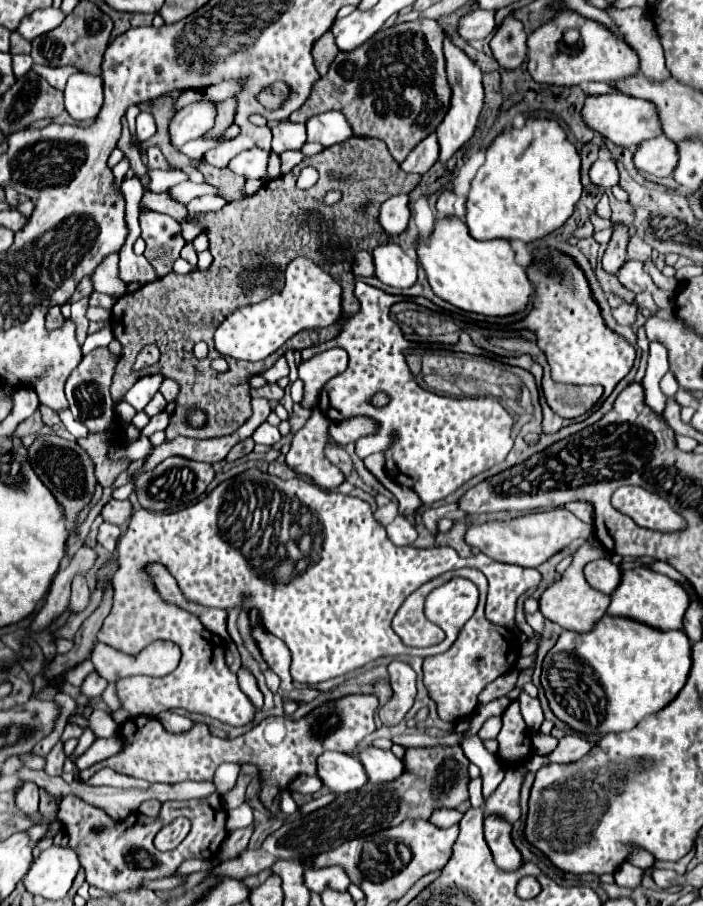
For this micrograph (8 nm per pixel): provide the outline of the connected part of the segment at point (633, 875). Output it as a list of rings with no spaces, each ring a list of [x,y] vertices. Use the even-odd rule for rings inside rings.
[[[624,862],[618,866],[618,872],[614,874],[614,880],[622,888],[638,888],[642,884],[644,870],[638,866],[632,866],[630,862]]]

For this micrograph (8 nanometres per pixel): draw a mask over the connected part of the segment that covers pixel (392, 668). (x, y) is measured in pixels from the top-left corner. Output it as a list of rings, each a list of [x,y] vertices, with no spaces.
[[[392,661],[388,666],[393,696],[378,710],[384,726],[396,726],[410,710],[416,696],[417,674],[403,661]]]

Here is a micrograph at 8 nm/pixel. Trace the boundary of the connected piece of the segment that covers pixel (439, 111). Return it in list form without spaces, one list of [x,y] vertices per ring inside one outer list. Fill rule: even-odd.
[[[428,18],[376,32],[356,50],[338,52],[328,74],[314,86],[310,100],[290,120],[304,124],[314,114],[338,110],[346,116],[352,132],[384,140],[390,154],[402,162],[424,136],[436,130],[450,106],[442,40],[442,28]]]

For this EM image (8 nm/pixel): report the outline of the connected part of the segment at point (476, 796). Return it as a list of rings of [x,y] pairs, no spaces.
[[[476,778],[476,780],[470,780],[470,804],[474,806],[474,808],[478,808],[480,806],[480,796],[482,796],[482,780],[480,778]]]

